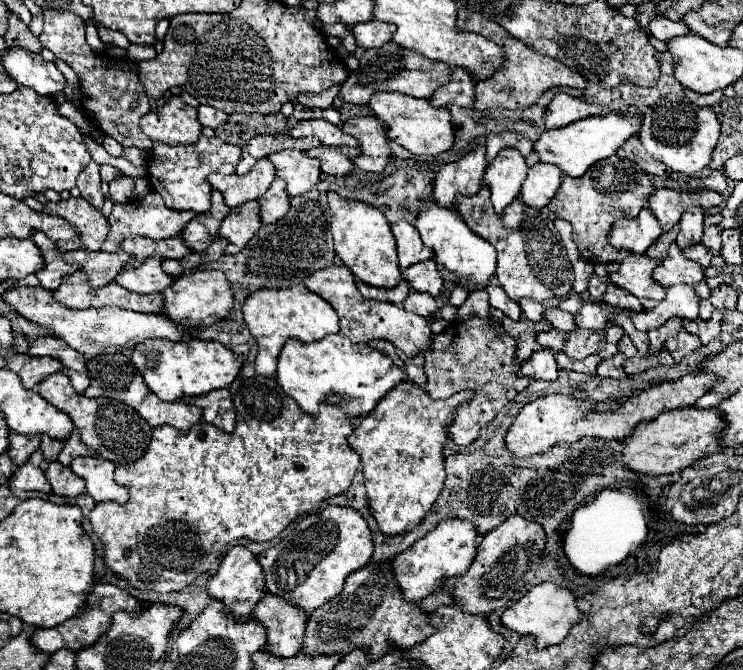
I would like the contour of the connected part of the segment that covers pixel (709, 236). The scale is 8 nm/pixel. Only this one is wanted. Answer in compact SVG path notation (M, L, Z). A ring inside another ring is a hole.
M705 224L701 244L709 248L709 254L719 254L721 252L721 230L715 224Z

